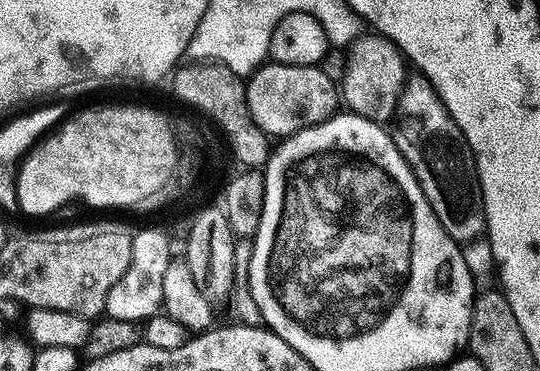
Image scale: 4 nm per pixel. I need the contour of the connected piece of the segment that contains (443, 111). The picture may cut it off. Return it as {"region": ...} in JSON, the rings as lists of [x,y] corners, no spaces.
{"region":[[[408,75],[393,121],[393,139],[397,150],[423,187],[433,214],[437,214],[437,222],[441,222],[449,238],[463,246],[480,239],[484,235],[487,219],[483,213],[483,195],[475,156],[457,122],[453,122],[449,110],[424,76]]]}

